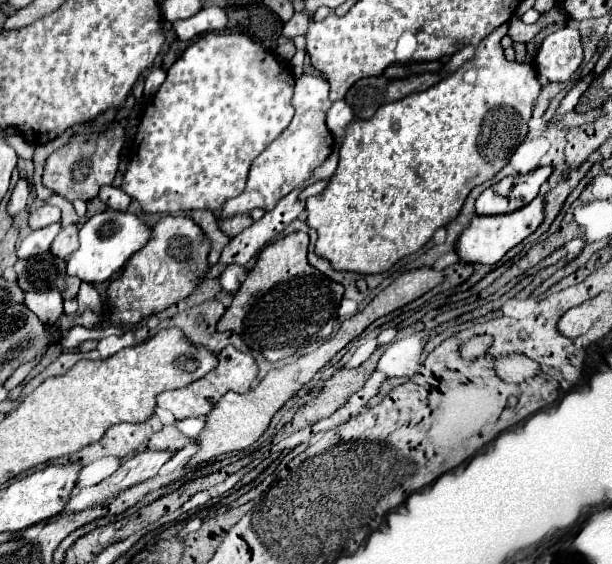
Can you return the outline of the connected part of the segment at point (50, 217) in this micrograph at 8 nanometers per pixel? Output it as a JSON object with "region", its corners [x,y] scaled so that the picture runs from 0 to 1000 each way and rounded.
{"region":[[[74,360],[74,363],[67,363],[47,378],[47,402],[67,406],[67,402],[77,402],[77,399],[96,392],[96,388],[100,388],[100,371]]]}

